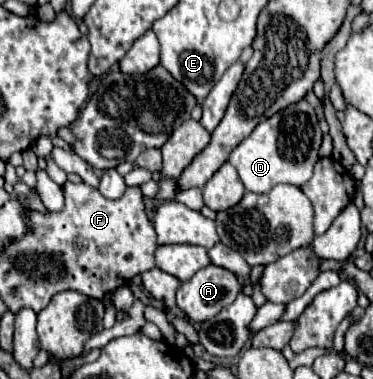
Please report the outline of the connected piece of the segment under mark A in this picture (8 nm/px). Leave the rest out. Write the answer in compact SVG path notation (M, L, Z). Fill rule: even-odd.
M210 264L178 288L176 302L178 308L186 312L188 320L200 324L214 318L224 306L232 304L240 288L238 278L230 270Z

